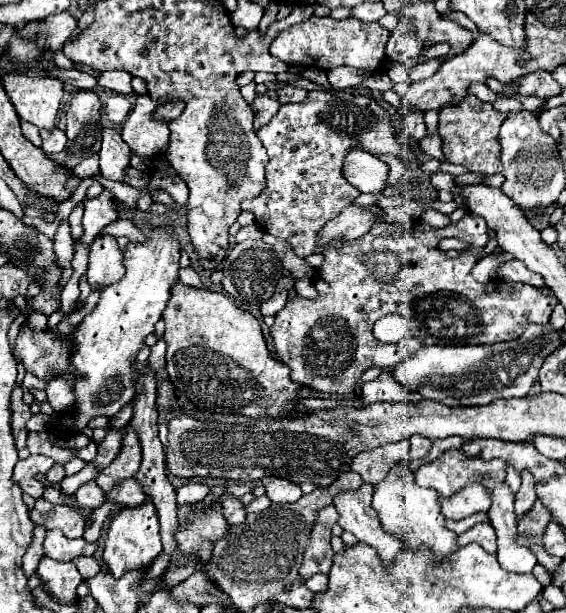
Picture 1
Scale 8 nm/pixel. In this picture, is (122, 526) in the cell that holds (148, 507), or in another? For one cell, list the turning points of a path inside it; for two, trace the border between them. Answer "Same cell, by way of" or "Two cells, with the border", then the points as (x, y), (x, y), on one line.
Same cell, by way of (138, 517), (126, 526)

